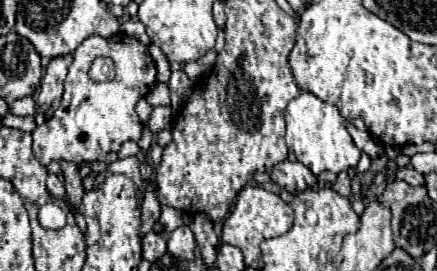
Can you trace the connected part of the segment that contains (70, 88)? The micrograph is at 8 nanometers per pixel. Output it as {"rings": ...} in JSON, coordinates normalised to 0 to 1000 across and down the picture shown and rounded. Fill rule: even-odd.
{"rings":[[[281,118],[231,140],[199,140],[172,192],[149,288],[149,339],[140,391],[126,406],[121,435],[85,465],[73,487],[73,554],[80,583],[108,613],[117,590],[158,590],[176,613],[185,598],[240,590],[249,561],[268,561],[281,524],[323,509],[323,443],[309,421],[309,384],[355,317],[355,229],[341,207],[332,162]],[[222,207],[249,207],[268,244],[268,280],[254,303],[222,310],[199,266]]]}

